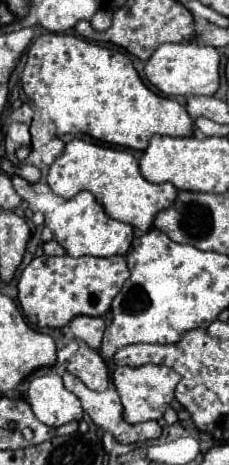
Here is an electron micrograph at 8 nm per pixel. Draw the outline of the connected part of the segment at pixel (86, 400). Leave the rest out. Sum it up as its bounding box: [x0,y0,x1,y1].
[63,374,163,444]

